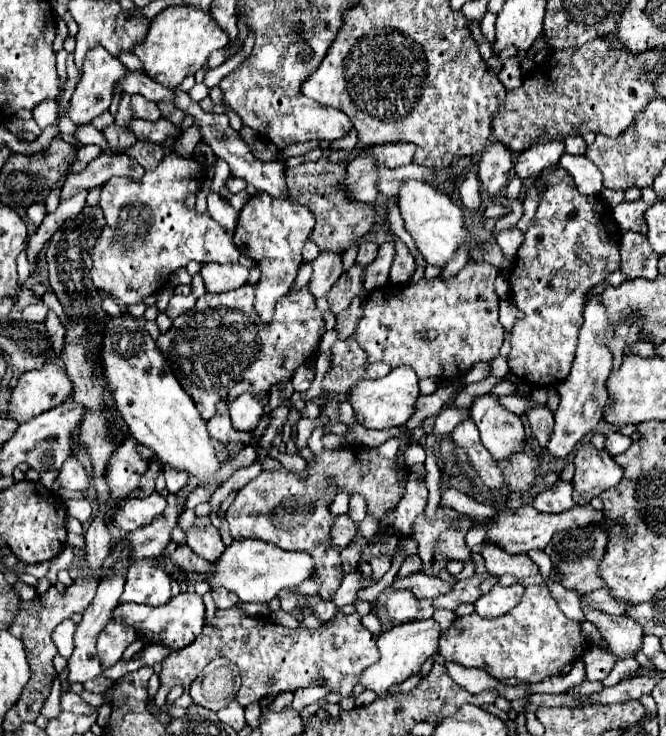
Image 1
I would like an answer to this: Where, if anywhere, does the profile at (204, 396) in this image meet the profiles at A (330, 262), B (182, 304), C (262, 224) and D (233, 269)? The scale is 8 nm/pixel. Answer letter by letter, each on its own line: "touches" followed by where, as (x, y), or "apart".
A: touches (310, 293)
B: touches (187, 312)
C: touches (256, 313)
D: touches (225, 291)

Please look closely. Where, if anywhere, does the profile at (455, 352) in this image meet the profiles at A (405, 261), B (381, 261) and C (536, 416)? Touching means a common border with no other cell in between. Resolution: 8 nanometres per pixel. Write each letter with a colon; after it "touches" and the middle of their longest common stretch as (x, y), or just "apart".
A: touches (399, 284)
B: touches (377, 289)
C: apart

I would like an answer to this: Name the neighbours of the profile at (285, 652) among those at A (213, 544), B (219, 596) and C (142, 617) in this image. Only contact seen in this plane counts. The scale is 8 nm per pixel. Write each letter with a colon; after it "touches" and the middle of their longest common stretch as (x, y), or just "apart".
A: apart
B: touches (227, 608)
C: touches (193, 642)

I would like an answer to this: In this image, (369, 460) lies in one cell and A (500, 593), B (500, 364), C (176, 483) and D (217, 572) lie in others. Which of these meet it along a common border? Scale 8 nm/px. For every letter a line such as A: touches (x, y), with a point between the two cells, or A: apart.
A: apart
B: apart
C: apart
D: touches (281, 548)

